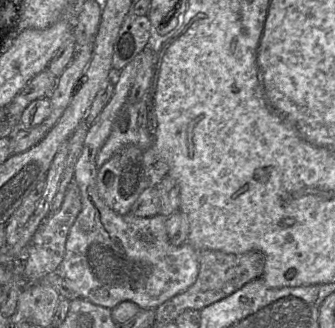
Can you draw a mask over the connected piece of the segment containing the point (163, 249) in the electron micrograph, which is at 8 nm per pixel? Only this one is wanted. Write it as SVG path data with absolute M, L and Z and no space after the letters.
M144 52L139 53L122 71L115 72L113 96L89 127L74 173L82 208L70 229L59 268L79 298L110 310L126 301L137 304L140 309L156 309L192 286L199 272L199 252L188 242L181 246L170 243L166 228L169 217L161 214L147 218L130 213L120 215L106 205L98 192L96 157L109 137L120 110L128 101L143 57Z

